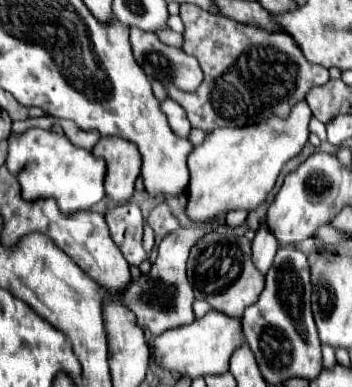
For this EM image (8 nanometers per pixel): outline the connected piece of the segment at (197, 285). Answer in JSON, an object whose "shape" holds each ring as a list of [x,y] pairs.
{"shape":[[[210,232],[202,236],[190,250],[188,258],[188,280],[196,300],[208,302],[214,310],[240,318],[244,308],[258,300],[264,288],[264,274],[260,274],[250,258],[250,240],[236,234]]]}

